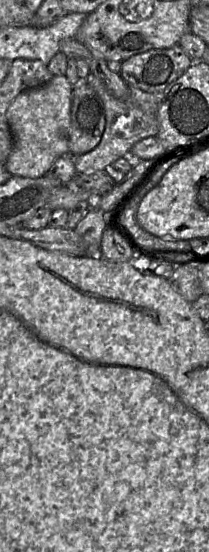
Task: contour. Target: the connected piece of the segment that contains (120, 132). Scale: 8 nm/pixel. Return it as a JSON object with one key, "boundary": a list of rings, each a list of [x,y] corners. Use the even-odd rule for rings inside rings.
{"boundary":[[[91,72],[85,81],[102,100],[106,122],[99,144],[93,150],[74,157],[78,174],[110,169],[117,159],[129,156],[132,147],[137,142],[150,136],[156,136],[159,132],[158,110],[164,99],[164,92],[151,93],[131,86],[129,86],[129,94],[126,98],[116,98],[108,92],[104,83]]]}

